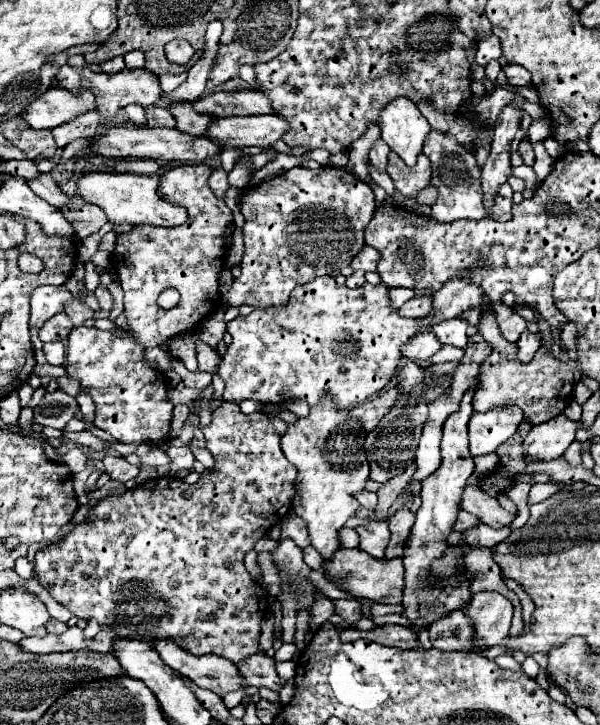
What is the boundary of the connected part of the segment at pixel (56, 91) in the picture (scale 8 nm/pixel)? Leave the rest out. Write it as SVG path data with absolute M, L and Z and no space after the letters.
M49 88L43 92L37 100L25 106L23 110L23 120L37 130L47 130L61 126L85 112L93 110L93 94L91 92L81 92L81 94L71 94L61 88Z

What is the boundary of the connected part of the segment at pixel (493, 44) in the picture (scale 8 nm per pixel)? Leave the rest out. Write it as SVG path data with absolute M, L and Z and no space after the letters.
M491 34L491 36L485 36L477 42L477 56L475 56L477 64L487 66L489 60L495 60L499 56L501 56L501 44L499 44L497 36Z

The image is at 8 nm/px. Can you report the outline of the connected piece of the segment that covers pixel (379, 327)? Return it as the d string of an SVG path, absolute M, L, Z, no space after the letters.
M319 276L319 278L311 280L309 284L303 284L301 288L295 288L293 294L291 294L291 298L289 298L289 302L287 302L285 306L279 306L279 308L255 308L251 314L247 314L247 316L237 316L235 320L231 320L231 322L227 324L227 326L229 326L227 330L229 330L229 334L233 336L233 342L231 342L231 346L227 348L225 356L221 358L221 366L219 366L219 376L225 380L223 398L225 398L227 402L255 400L255 402L261 402L261 404L279 404L279 402L285 402L285 400L291 400L291 398L303 398L309 406L315 406L315 404L319 404L319 400L321 400L325 394L331 394L331 396L339 402L339 406L351 410L351 408L363 404L371 394L377 394L377 392L381 392L383 388L389 386L389 382L391 382L391 378L395 376L395 370L397 370L397 366L399 366L399 358L401 358L399 350L401 350L401 346L403 346L409 338L413 338L413 336L417 336L417 334L429 330L431 324L433 324L433 316L423 316L423 318L403 318L403 316L399 316L399 312L391 306L389 288L385 288L385 284L369 284L369 282L365 282L365 284L359 286L359 288L347 288L345 284L339 286L333 276Z

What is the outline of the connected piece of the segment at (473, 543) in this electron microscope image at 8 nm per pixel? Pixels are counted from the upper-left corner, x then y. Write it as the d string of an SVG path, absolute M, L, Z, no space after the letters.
M479 522L477 526L469 528L463 532L463 542L469 546L469 548L493 548L495 544L503 542L507 536L511 534L511 528L505 526L501 530L495 530L483 522Z

